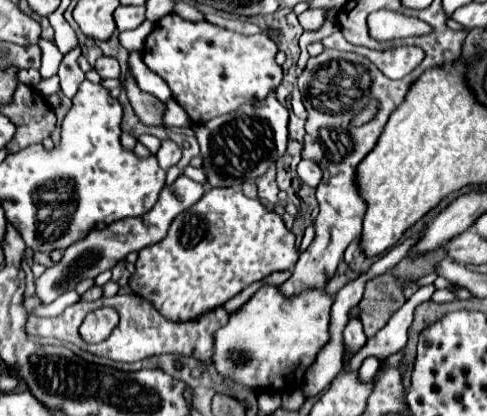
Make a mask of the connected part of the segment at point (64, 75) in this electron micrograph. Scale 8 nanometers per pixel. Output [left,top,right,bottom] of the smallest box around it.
[59,44,85,98]

